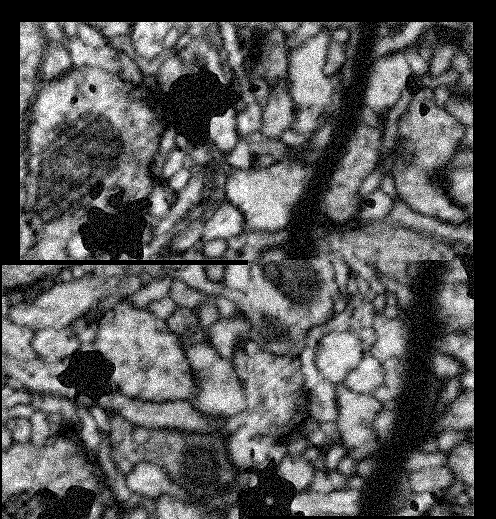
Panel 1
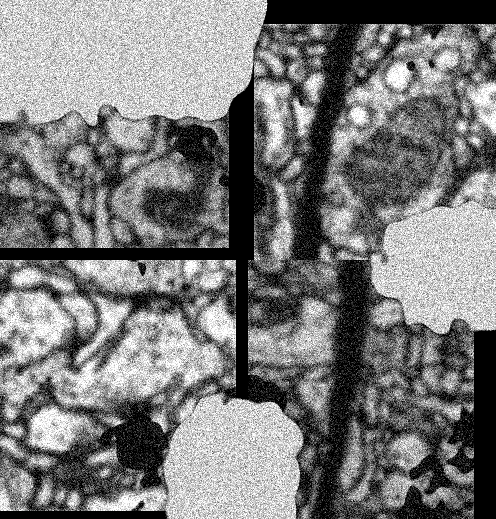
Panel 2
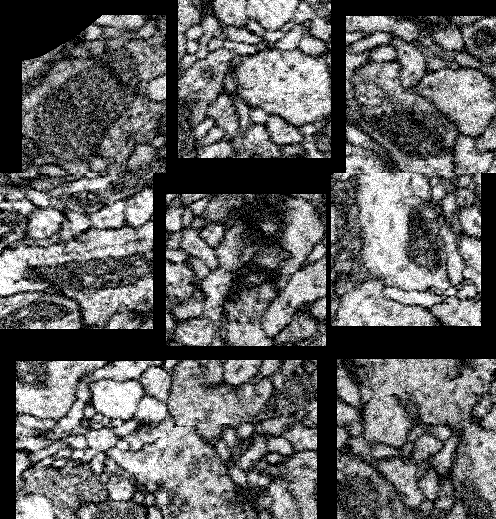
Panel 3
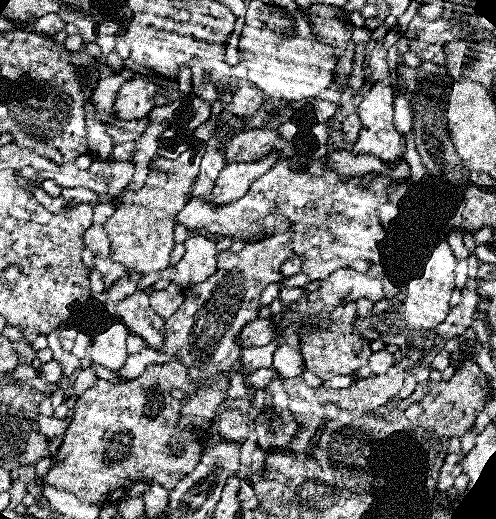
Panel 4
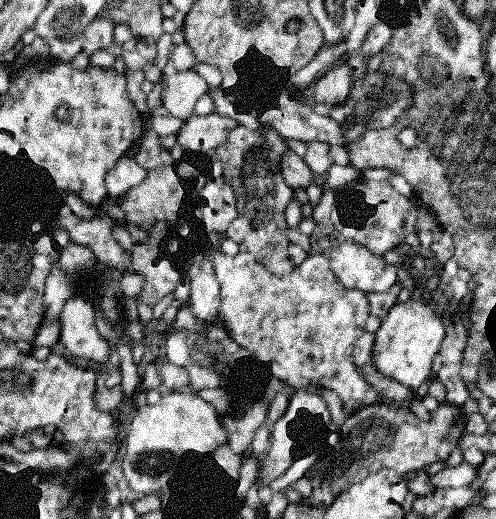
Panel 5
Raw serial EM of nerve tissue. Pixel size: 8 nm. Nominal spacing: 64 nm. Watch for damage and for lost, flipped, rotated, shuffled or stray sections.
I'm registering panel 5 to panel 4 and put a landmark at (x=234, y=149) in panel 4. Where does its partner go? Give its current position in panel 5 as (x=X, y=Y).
(x=188, y=328)

